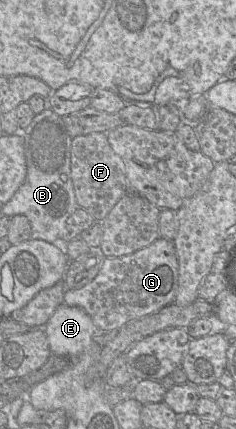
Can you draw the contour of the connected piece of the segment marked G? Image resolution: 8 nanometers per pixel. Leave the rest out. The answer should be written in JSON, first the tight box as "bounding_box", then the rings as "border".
{"bounding_box":[63,237,179,331],"border":[[[159,237],[132,254],[106,257],[96,277],[85,286],[66,290],[63,304],[84,310],[98,331],[118,331],[127,322],[174,302],[179,280],[179,265],[174,242]]]}

